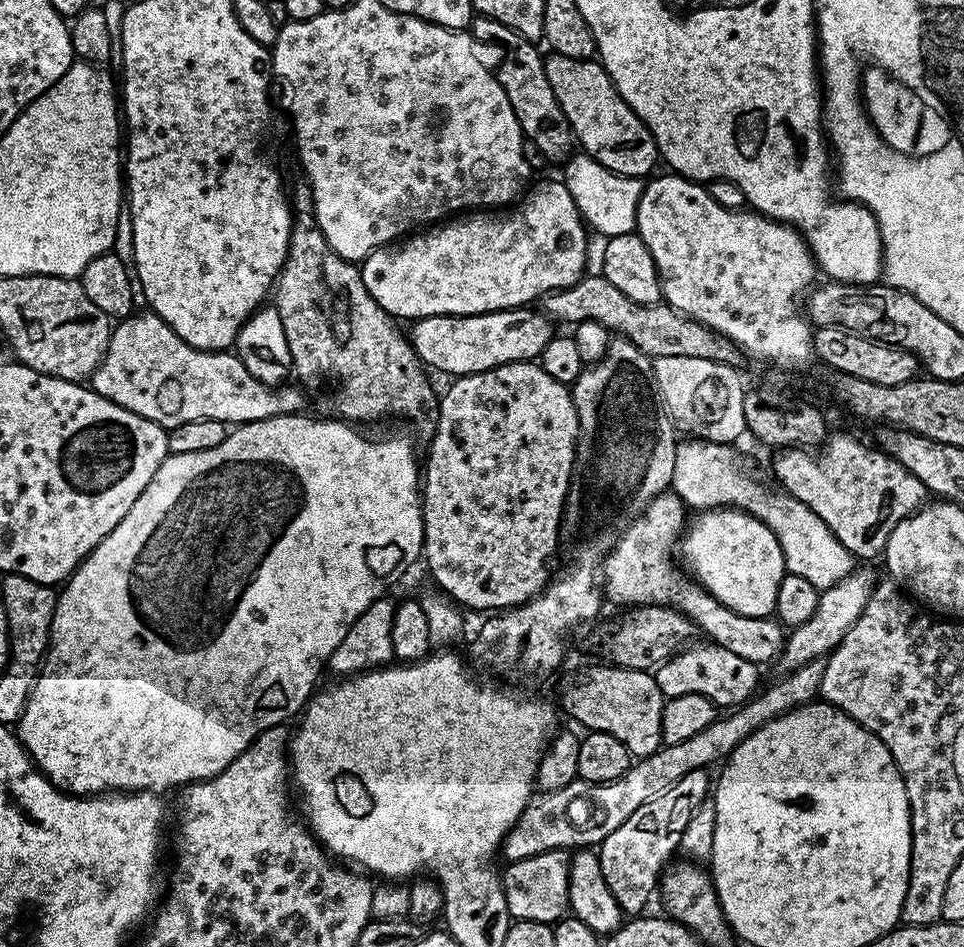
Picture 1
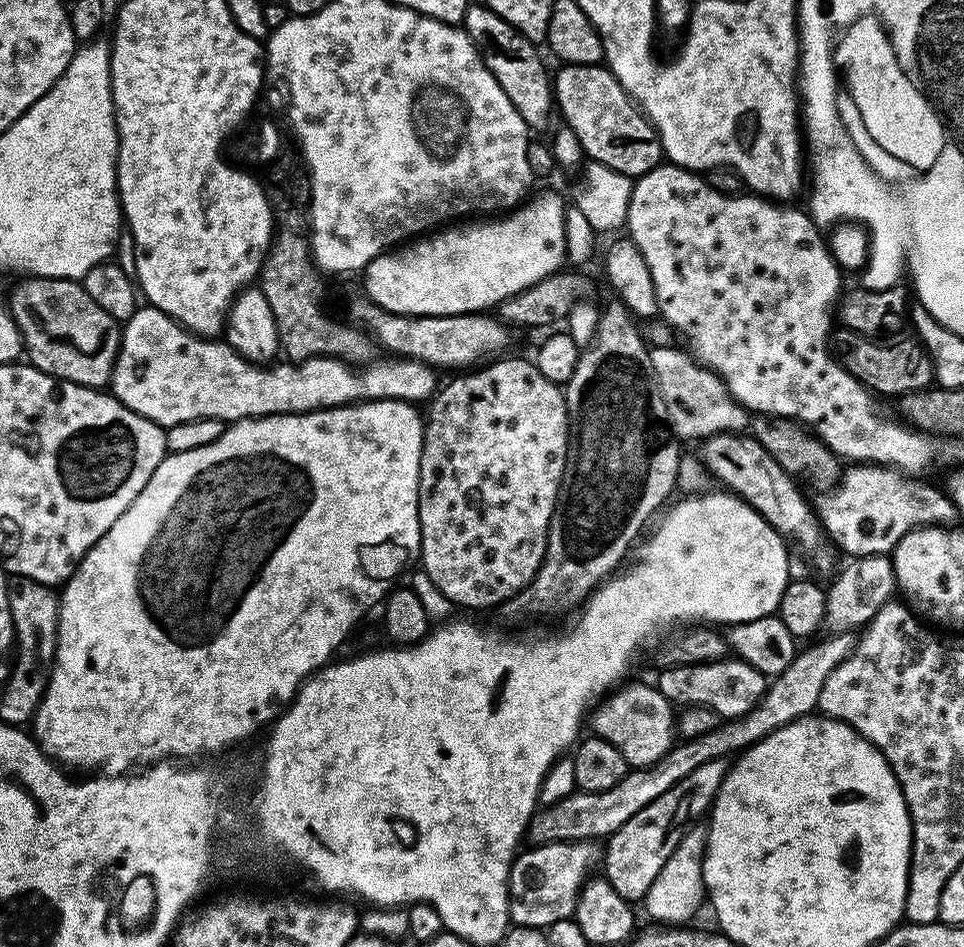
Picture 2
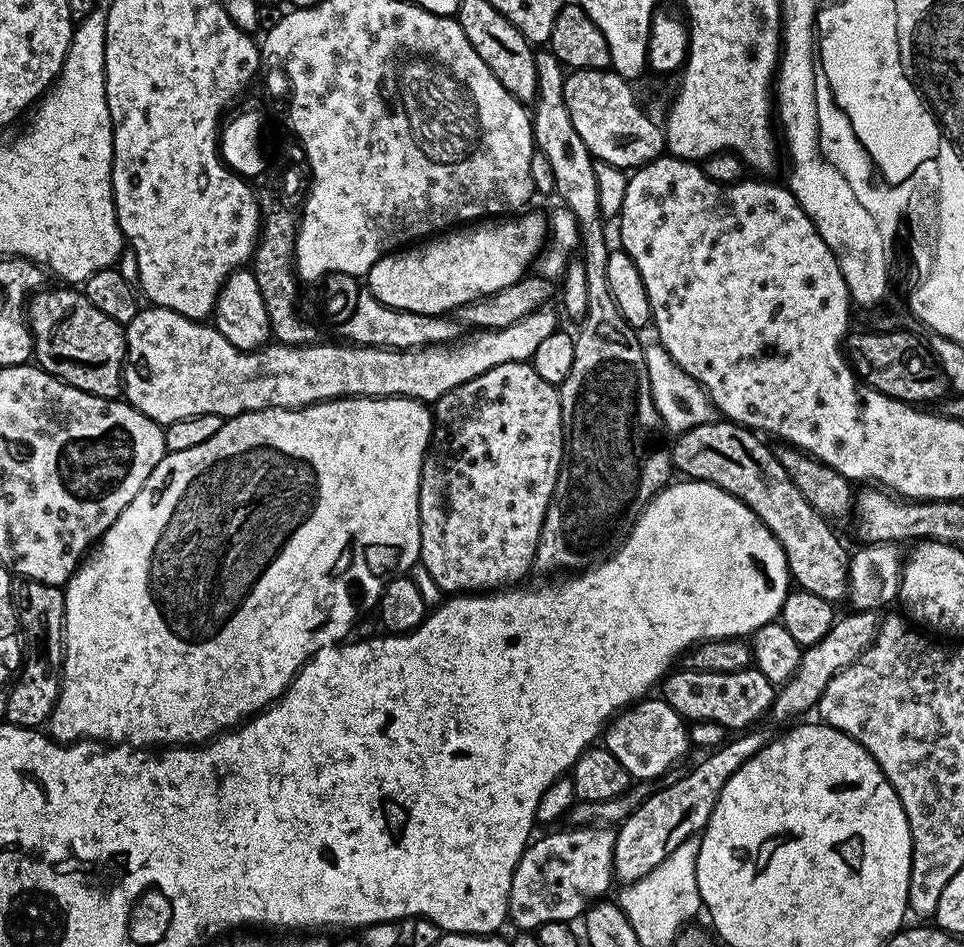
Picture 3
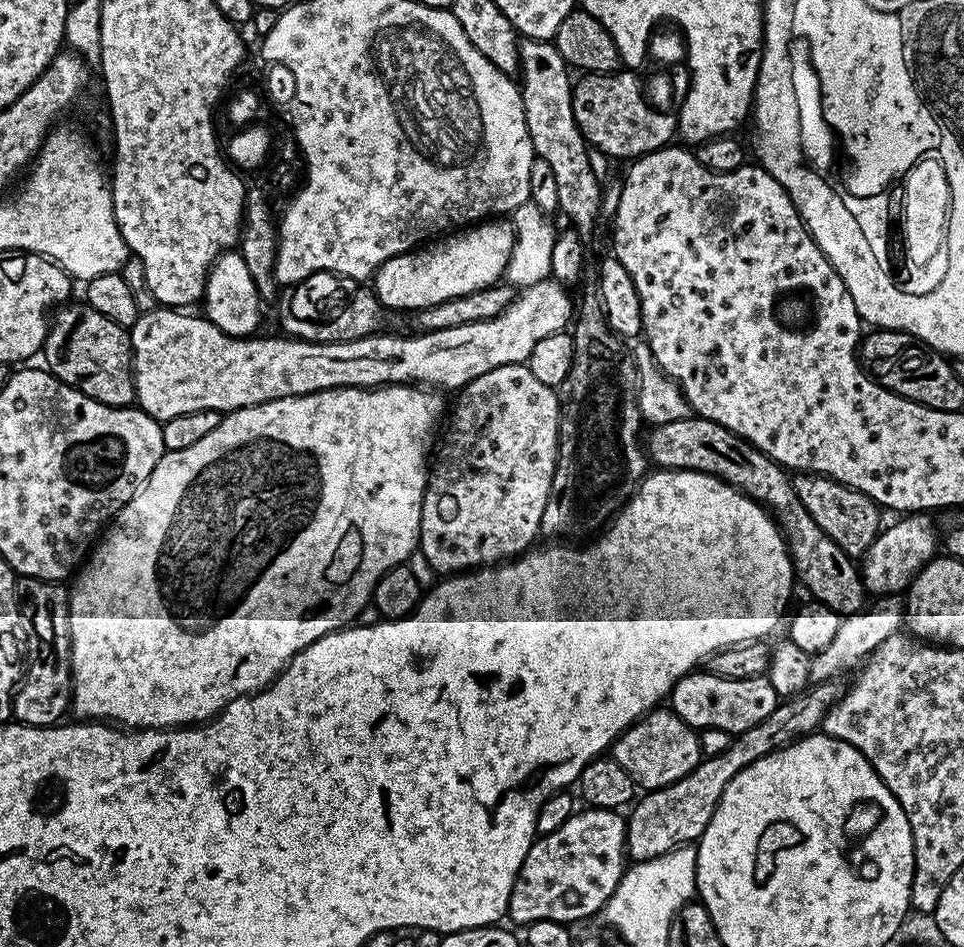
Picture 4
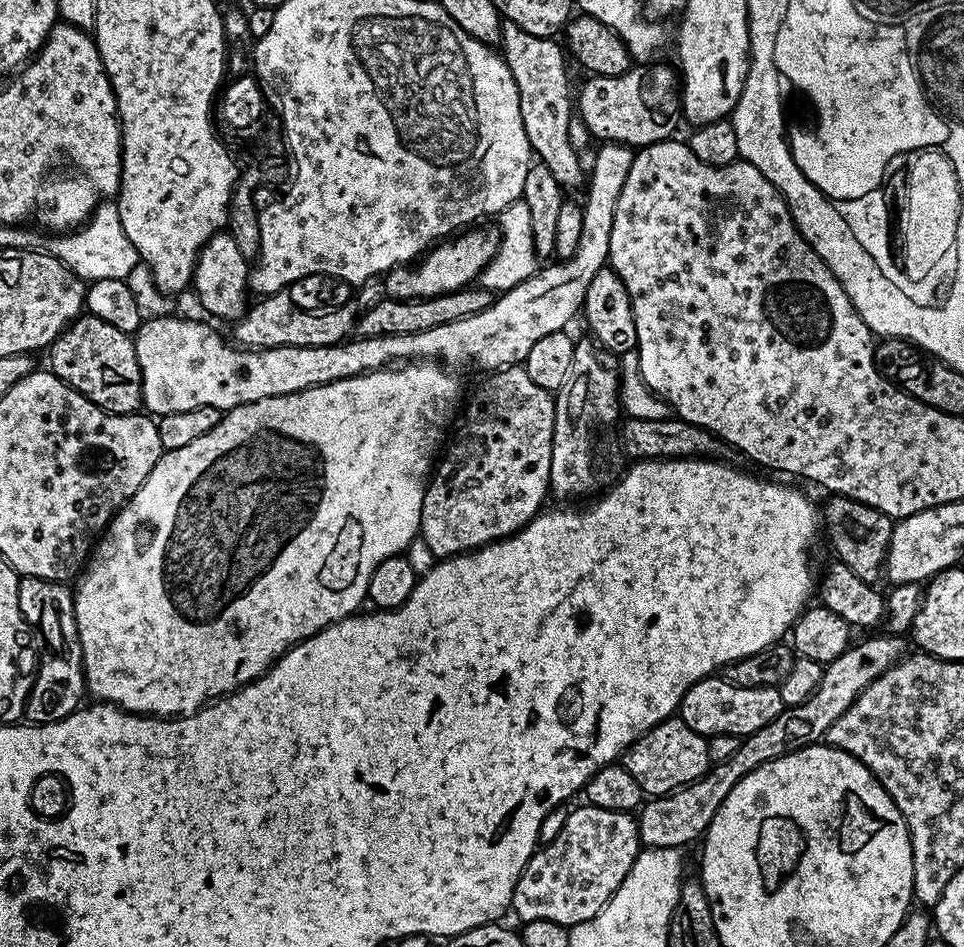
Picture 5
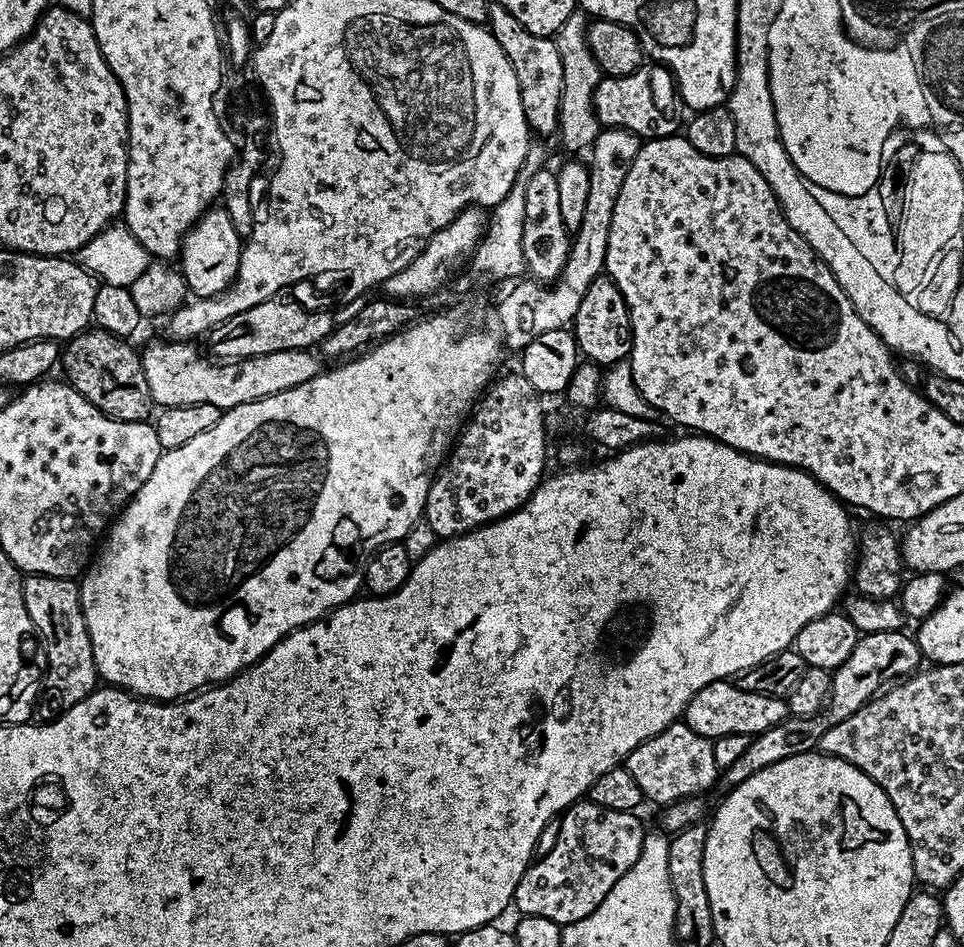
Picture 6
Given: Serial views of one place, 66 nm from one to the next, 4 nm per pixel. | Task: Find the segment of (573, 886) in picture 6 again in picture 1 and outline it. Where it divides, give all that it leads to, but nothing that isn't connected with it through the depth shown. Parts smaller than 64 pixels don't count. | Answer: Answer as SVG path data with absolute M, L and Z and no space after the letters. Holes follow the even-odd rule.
M563 851L547 852L546 854L534 854L534 858L522 858L521 860L513 860L507 865L508 869L503 869L502 883L504 885L504 893L506 894L506 902L508 903L508 914L512 920L525 920L526 922L542 922L543 924L555 925L557 922L565 919L568 907L568 862L569 857Z

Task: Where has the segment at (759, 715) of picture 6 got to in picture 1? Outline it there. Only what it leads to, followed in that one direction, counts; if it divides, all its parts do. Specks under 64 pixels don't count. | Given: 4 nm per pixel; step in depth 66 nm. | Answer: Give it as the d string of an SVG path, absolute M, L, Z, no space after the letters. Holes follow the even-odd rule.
M711 642L700 643L693 643L655 669L658 690L662 690L665 698L702 694L702 698L706 698L720 710L731 710L752 699L758 688L756 683L760 680L761 669L754 662L746 662L746 658L738 658L738 654L722 646Z

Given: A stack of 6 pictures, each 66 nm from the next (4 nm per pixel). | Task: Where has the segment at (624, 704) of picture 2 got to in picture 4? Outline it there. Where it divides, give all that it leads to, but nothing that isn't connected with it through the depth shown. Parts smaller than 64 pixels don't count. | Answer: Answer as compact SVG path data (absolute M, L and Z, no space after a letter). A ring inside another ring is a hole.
M671 707L653 708L640 719L635 720L620 737L612 743L610 755L613 760L630 774L637 789L651 790L665 788L690 774L702 759L700 737L697 729L691 728Z

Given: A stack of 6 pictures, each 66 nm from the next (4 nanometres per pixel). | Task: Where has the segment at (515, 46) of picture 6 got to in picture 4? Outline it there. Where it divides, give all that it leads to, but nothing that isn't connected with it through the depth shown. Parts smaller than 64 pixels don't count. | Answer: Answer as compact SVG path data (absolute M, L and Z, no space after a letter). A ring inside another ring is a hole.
M520 40L518 87L532 151L539 160L549 164L558 185L558 209L568 215L568 220L572 223L569 225L581 240L591 241L591 236L596 232L596 220L601 219L602 180L596 176L591 166L590 145L574 118L573 73L562 54L558 54L552 40Z

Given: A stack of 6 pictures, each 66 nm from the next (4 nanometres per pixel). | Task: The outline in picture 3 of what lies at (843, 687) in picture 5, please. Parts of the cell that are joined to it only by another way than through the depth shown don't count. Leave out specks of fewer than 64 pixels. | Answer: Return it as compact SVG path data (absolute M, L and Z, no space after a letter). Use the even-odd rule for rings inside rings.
M760 727L741 731L733 735L736 736L733 740L732 737L725 739L719 748L709 751L705 755L708 757L701 764L694 765L685 776L658 789L653 796L652 793L645 795L643 802L615 829L612 870L615 879L619 883L621 880L621 885L630 885L638 878L650 874L650 870L654 870L654 866L658 866L658 862L665 860L671 852L678 850L682 842L703 833L718 802L718 794L722 794L722 786L726 786L730 774L750 762L750 758L754 758L758 750L768 745L770 733Z

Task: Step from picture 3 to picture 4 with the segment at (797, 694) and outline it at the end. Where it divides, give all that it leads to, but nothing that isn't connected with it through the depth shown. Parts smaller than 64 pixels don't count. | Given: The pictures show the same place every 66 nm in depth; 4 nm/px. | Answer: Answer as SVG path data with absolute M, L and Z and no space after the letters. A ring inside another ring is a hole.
M893 594L873 599L870 606L863 611L843 617L834 639L823 650L818 650L812 656L810 666L810 681L813 685L827 680L835 680L842 672L857 669L886 638L902 631L906 624L906 600L903 595Z

